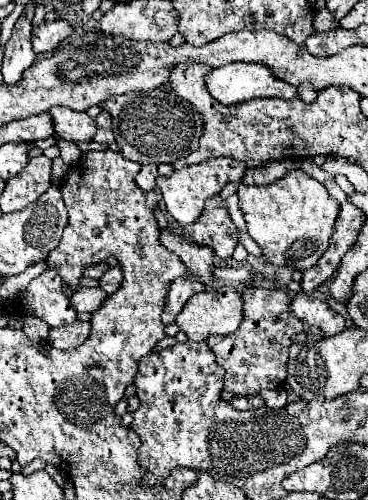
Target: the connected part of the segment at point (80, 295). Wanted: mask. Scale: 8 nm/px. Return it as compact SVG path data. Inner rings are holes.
M95 287L95 289L75 291L69 301L75 307L75 311L79 311L79 313L93 313L103 305L105 299L107 299L107 293L101 287Z

